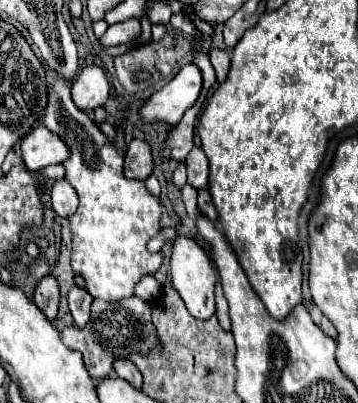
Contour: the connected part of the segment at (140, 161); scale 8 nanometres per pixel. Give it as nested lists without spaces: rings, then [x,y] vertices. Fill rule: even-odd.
[[[131,140],[125,156],[125,176],[135,180],[147,180],[153,172],[151,146],[145,140]]]

